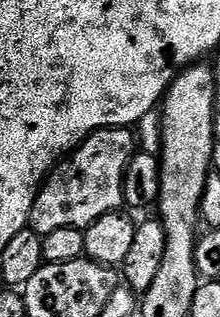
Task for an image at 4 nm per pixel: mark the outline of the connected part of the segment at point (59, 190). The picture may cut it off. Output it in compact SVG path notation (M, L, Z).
M122 127L119 129L100 129L90 133L89 138L82 141L76 149L61 158L46 177L41 189L37 192L35 203L31 207L28 228L34 229L40 237L51 235L51 231L59 231L63 227L88 229L95 219L99 219L108 213L118 212L125 205L123 195L123 179L125 169L129 166L135 152L135 133L132 128Z

